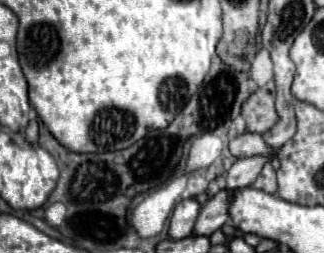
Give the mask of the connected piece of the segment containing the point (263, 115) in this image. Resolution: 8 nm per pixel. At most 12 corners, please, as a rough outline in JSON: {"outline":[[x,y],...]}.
{"outline":[[275,83],[243,103],[247,131],[265,133],[279,121]]}

